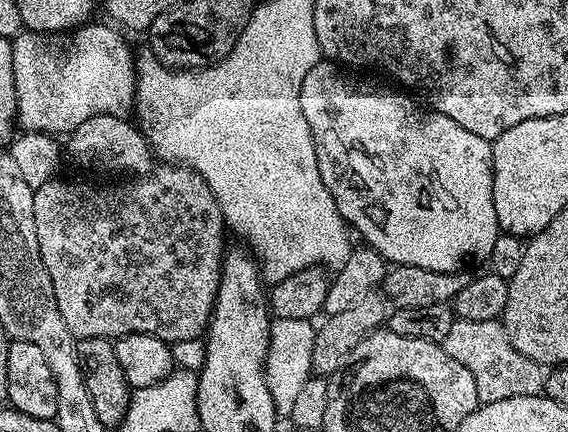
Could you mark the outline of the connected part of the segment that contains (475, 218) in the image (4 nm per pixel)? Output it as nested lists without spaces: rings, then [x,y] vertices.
[[[320,59],[304,75],[299,88],[299,98],[301,99],[301,111],[305,115],[313,135],[317,167],[321,171],[321,179],[325,183],[329,195],[333,195],[333,203],[337,203],[337,211],[342,215],[344,221],[354,232],[356,229],[367,240],[364,242],[370,248],[376,249],[388,262],[396,265],[412,265],[433,271],[453,273],[462,266],[459,265],[462,261],[467,261],[470,257],[490,258],[493,243],[501,232],[497,223],[497,211],[493,207],[492,142],[481,139],[481,135],[473,135],[473,131],[465,131],[465,127],[461,127],[461,123],[453,123],[453,119],[449,119],[445,115],[428,111],[422,104],[414,105],[407,98],[410,96],[406,92],[394,93],[391,89],[374,89],[371,85],[358,85],[355,81],[347,81],[347,77],[342,71],[344,72],[336,62]]]

